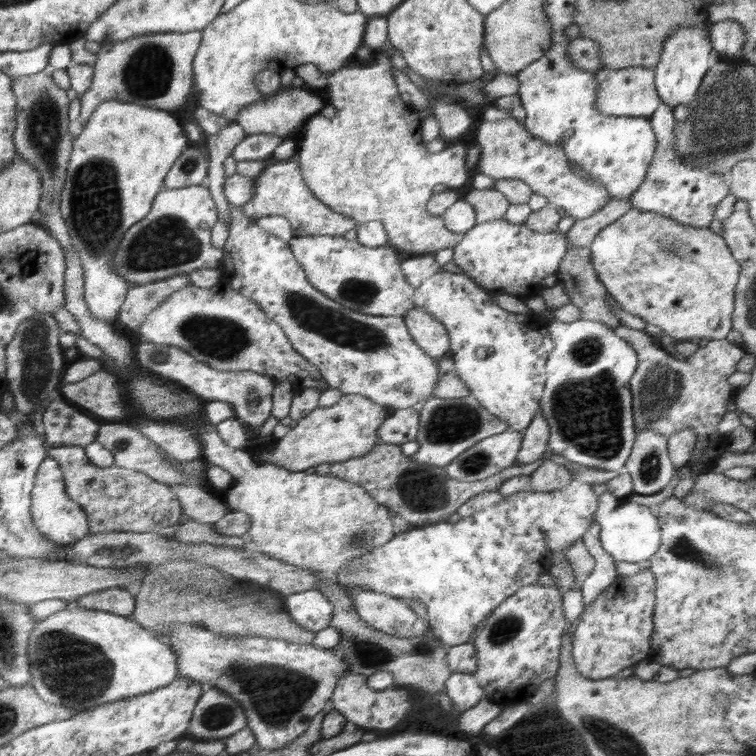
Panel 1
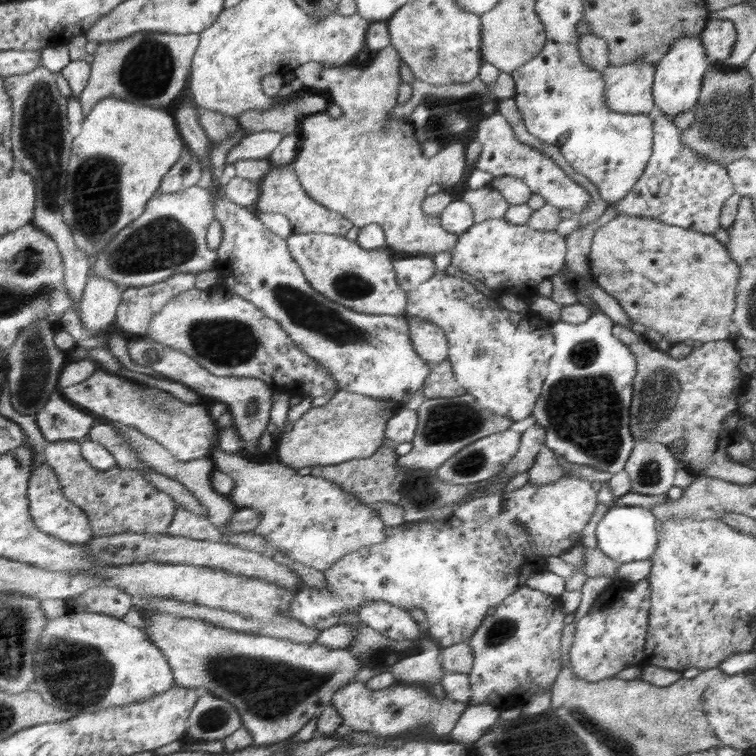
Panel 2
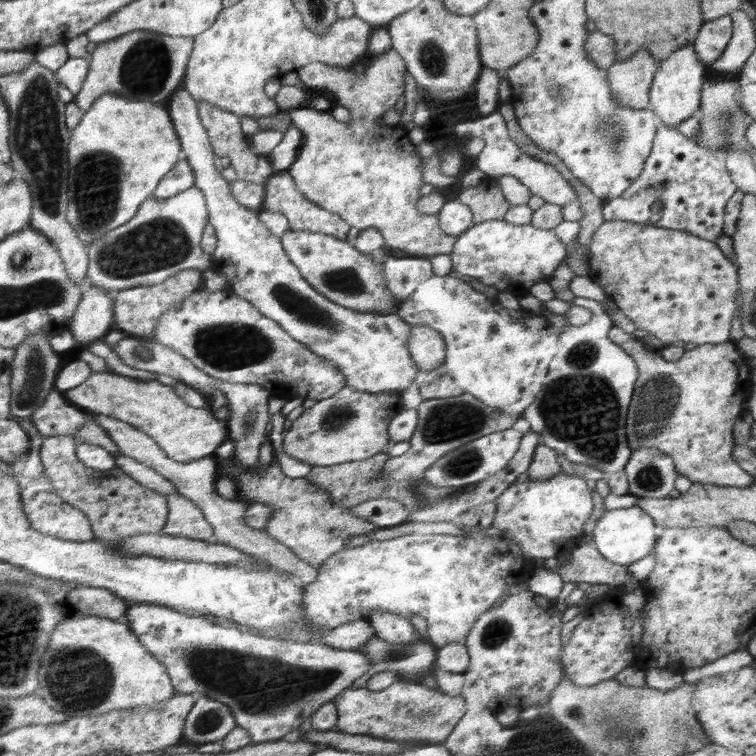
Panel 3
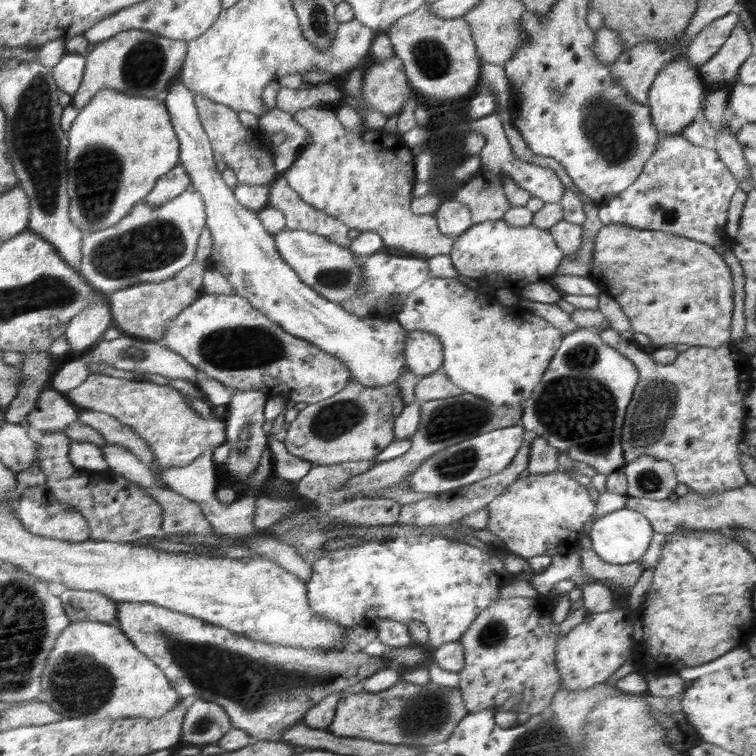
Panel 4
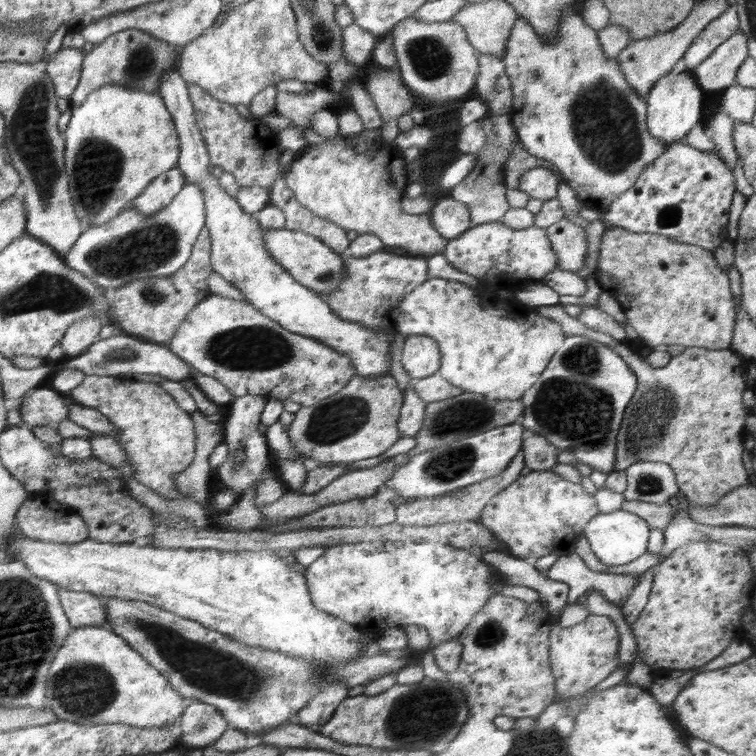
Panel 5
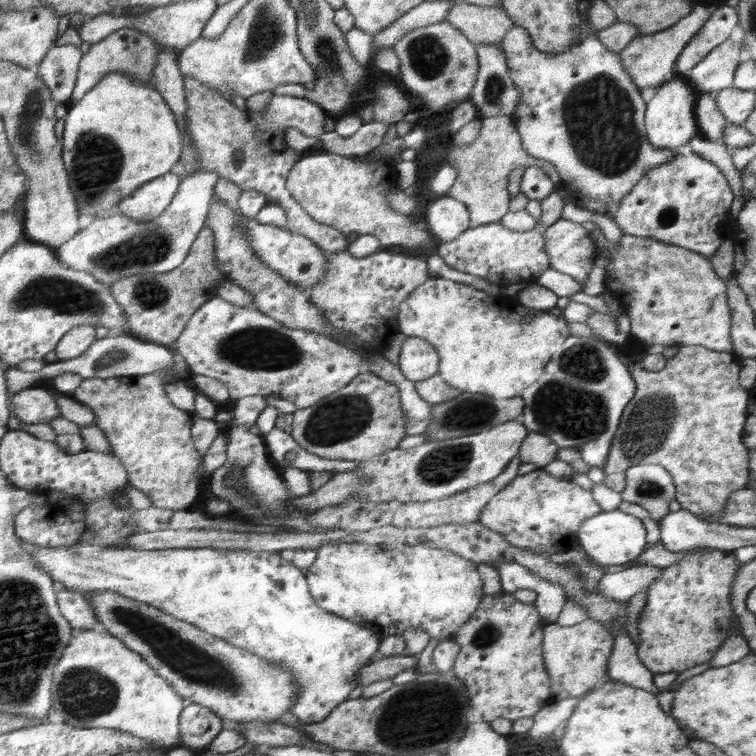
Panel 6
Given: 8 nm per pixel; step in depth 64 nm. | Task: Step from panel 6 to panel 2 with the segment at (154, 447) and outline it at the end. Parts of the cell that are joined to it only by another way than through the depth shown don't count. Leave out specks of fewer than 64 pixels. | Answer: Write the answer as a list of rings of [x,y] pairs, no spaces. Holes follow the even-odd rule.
[[[103,367],[86,380],[59,390],[73,405],[81,410],[98,414],[112,421],[122,422],[133,430],[152,438],[167,452],[181,462],[208,457],[210,450],[218,443],[218,428],[201,405],[189,405],[174,398],[157,387],[148,387]]]

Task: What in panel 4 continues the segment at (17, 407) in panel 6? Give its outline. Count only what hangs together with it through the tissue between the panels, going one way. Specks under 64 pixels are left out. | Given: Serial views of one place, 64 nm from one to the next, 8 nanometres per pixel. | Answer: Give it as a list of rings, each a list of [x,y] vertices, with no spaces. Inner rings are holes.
[[[50,388],[40,394],[36,408],[30,410],[26,420],[42,434],[64,432],[72,422],[78,422],[78,408],[65,394]]]

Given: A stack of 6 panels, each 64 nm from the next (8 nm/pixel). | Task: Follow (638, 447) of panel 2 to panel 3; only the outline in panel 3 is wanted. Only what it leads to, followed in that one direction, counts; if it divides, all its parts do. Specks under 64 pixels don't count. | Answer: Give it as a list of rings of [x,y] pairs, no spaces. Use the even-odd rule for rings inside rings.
[[[639,448],[631,454],[623,470],[629,482],[629,493],[644,499],[668,497],[668,494],[674,490],[674,480],[678,476],[674,461],[668,455],[660,453],[657,448]]]

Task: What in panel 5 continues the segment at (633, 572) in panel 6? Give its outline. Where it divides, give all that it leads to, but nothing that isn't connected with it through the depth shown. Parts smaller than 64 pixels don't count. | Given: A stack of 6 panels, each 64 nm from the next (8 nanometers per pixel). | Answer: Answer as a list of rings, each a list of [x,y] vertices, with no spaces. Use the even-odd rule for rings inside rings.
[[[575,552],[559,556],[547,570],[549,579],[566,582],[569,586],[569,603],[576,603],[584,592],[595,589],[608,602],[622,607],[632,590],[638,584],[639,576],[630,573],[598,573],[589,569]]]

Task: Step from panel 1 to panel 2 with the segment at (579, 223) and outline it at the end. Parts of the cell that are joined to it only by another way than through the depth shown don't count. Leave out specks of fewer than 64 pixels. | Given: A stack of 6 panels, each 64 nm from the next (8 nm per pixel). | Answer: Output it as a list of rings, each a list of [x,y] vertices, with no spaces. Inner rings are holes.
[[[609,202],[609,206],[607,206],[600,218],[589,222],[586,226],[579,226],[574,230],[573,234],[569,234],[566,237],[565,266],[567,268],[580,276],[587,276],[591,272],[589,252],[594,231],[598,230],[599,226],[604,226],[607,222],[610,222],[616,216],[618,216],[617,210],[615,210],[612,202]]]

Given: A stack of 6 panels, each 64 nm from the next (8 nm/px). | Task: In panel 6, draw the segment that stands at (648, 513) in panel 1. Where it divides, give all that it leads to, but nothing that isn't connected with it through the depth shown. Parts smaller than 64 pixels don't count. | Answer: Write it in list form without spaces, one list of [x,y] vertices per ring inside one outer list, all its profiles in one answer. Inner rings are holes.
[[[617,508],[611,511],[600,511],[582,522],[582,528],[576,534],[578,544],[584,548],[589,558],[602,566],[626,564],[637,559],[646,547],[646,528],[640,518],[626,514]]]

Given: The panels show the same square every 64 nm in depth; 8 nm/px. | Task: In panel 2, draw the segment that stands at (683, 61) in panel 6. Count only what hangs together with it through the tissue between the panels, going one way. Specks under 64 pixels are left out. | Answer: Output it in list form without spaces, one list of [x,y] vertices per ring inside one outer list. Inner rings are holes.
[[[728,19],[708,20],[699,37],[706,51],[706,61],[712,65],[721,64],[736,44],[734,23]]]

